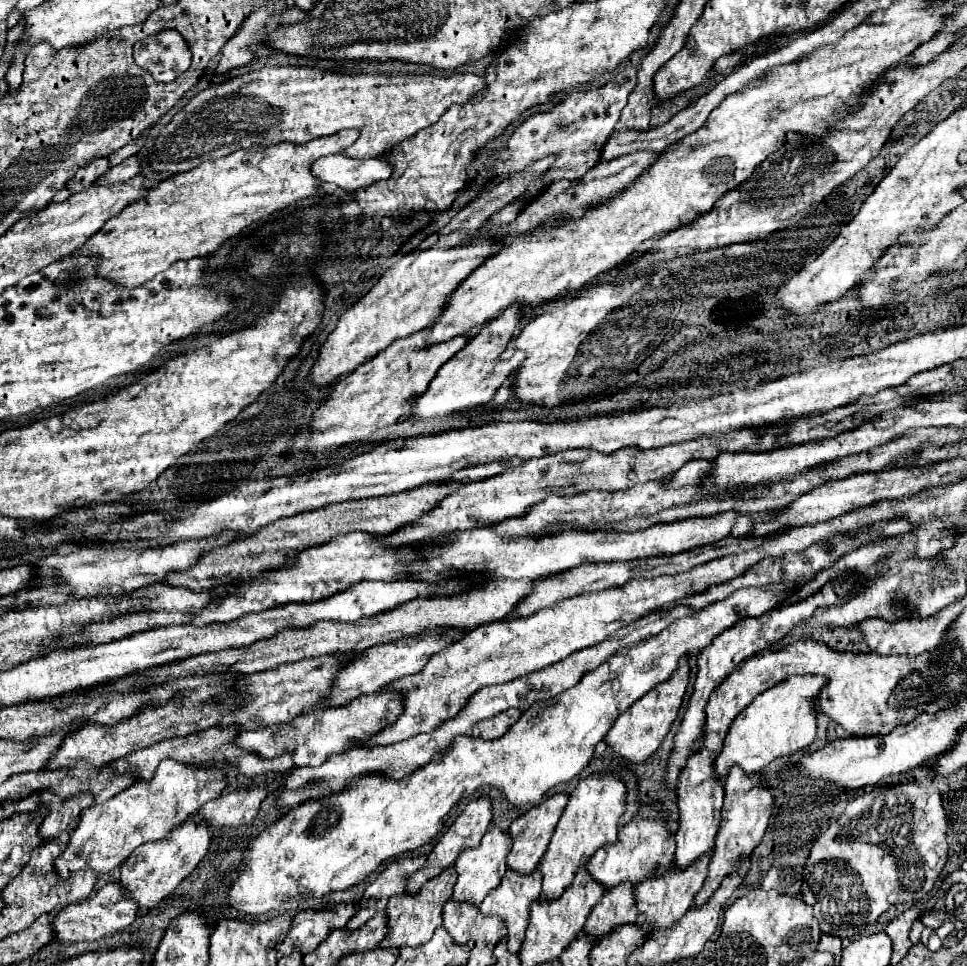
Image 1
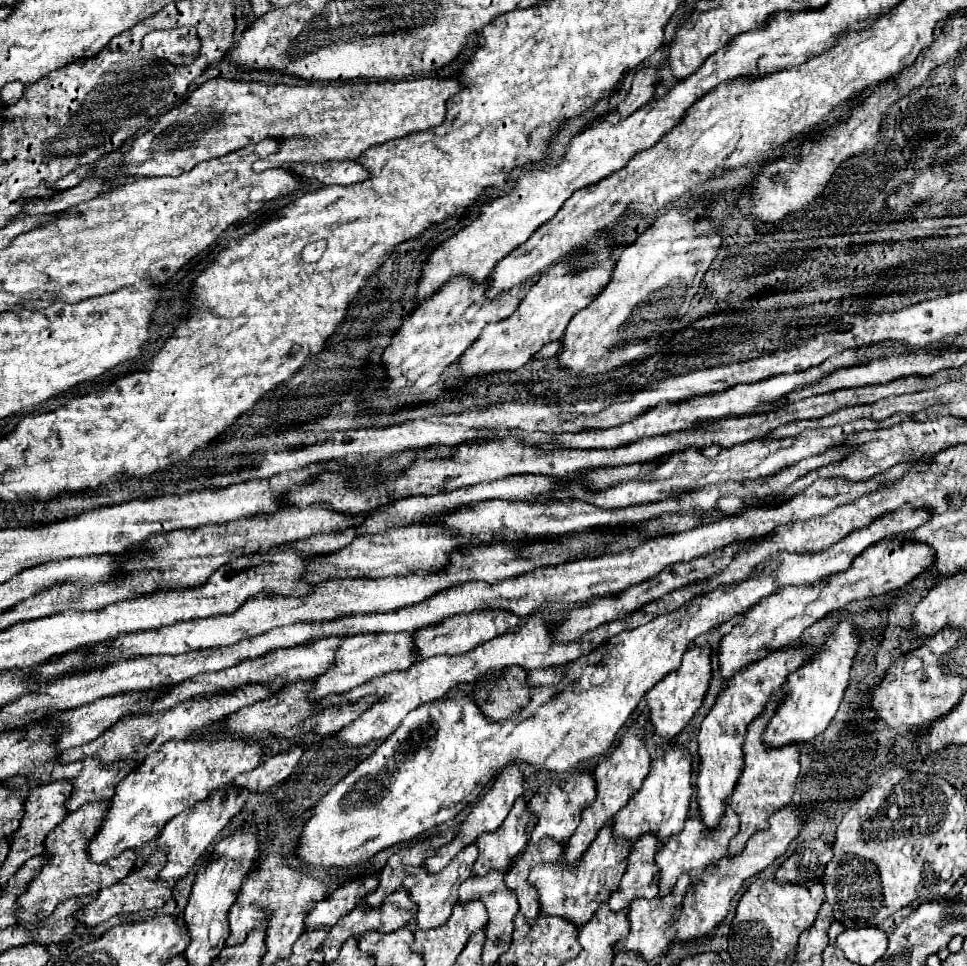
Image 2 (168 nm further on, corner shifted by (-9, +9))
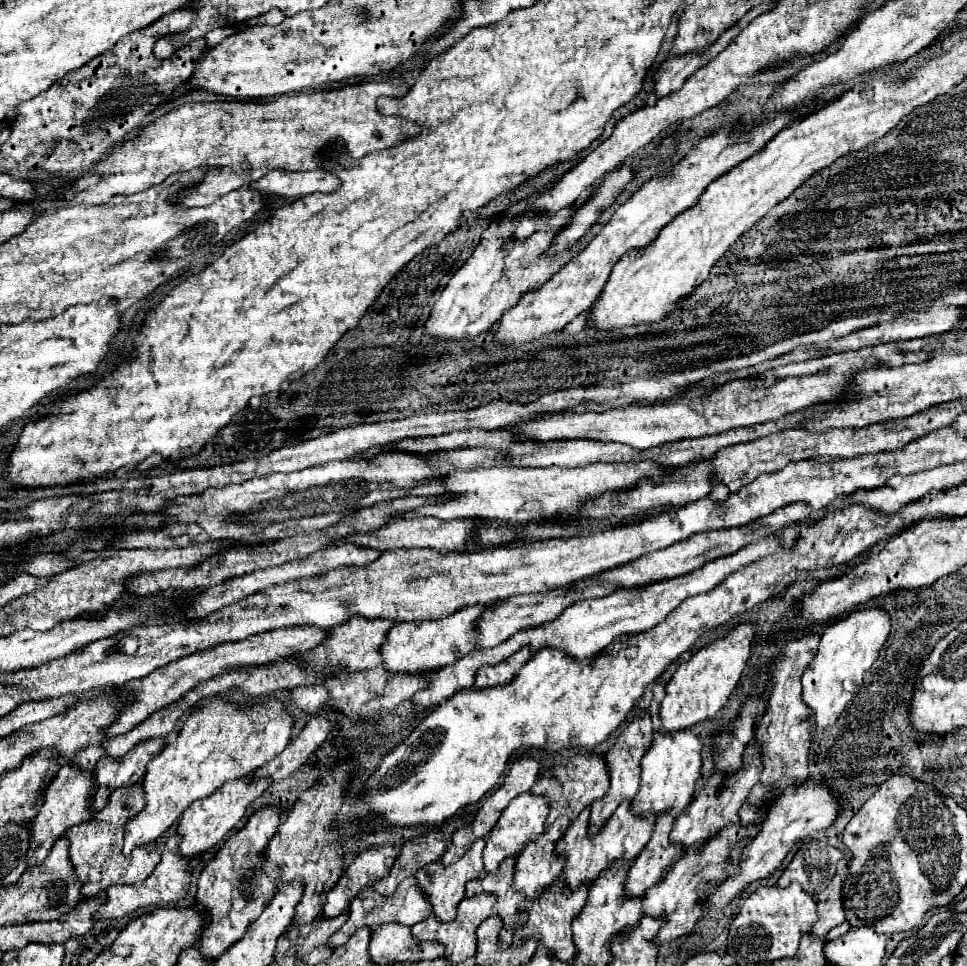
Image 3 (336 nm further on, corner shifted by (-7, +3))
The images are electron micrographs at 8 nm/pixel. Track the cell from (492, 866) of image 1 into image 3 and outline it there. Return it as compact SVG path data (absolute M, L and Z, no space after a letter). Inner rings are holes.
M524 792L516 796L502 812L496 826L486 836L486 848L484 848L484 870L496 872L500 862L508 856L516 856L528 842L538 838L544 832L544 822L550 810L550 802L544 796L532 796L530 792Z

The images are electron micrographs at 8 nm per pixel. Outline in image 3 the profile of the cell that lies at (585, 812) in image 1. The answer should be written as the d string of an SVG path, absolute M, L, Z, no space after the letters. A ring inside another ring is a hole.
M638 710L632 720L618 732L618 740L616 744L608 750L606 754L606 766L608 766L608 776L610 776L610 790L608 796L604 800L598 800L592 804L590 808L590 824L588 824L588 836L590 840L600 832L600 828L606 824L606 820L612 816L612 812L616 810L616 806L622 800L632 800L638 790L640 790L640 760L642 756L648 752L648 748L652 746L652 722L650 722L650 714L646 710Z

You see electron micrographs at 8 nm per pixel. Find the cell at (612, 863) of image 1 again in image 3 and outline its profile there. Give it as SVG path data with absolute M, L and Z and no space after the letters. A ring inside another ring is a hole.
M684 730L680 734L654 732L654 742L646 752L646 756L642 758L642 788L638 790L638 796L634 796L630 812L634 816L640 816L640 814L660 816L664 812L670 812L670 814L686 812L686 808L692 802L696 780L700 778L700 766L702 766L700 748L702 744L698 736L690 730Z

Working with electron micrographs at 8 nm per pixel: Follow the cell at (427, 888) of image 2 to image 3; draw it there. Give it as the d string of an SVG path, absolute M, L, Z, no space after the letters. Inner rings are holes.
M478 838L470 846L470 850L466 850L466 854L458 862L454 862L450 866L442 866L438 862L432 862L432 864L424 866L422 870L418 870L414 874L418 888L426 894L428 902L432 904L432 914L436 916L438 922L452 922L456 918L456 906L464 898L464 884L468 880L476 878L482 872L482 868L484 868L484 864L482 864L482 850L484 850L484 838Z

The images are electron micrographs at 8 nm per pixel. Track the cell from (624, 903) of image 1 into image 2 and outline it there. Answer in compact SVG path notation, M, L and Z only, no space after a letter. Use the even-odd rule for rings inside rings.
M644 834L644 838L634 844L622 882L608 900L610 910L618 912L622 908L628 908L634 898L656 898L660 870L656 870L654 856L658 852L658 846L660 844L656 838L652 838L652 834Z

